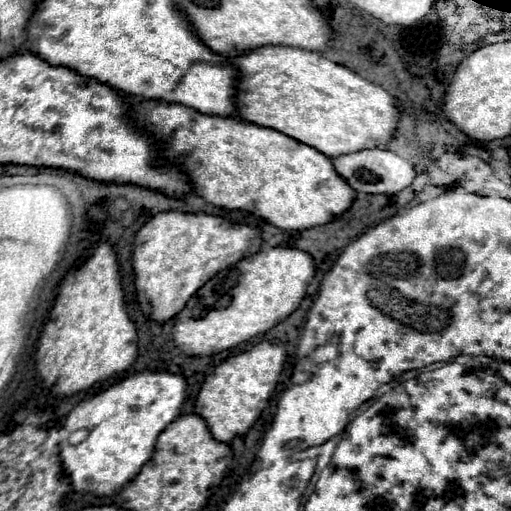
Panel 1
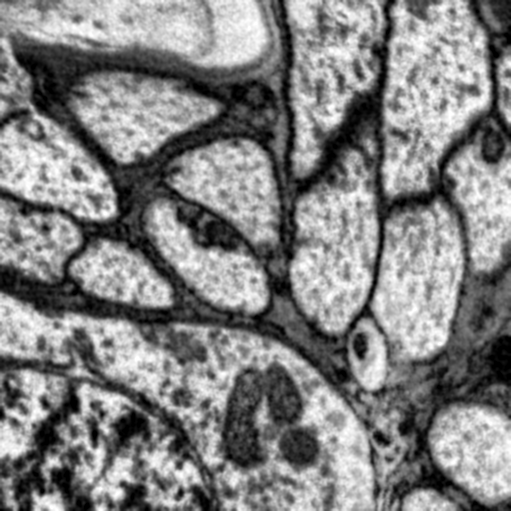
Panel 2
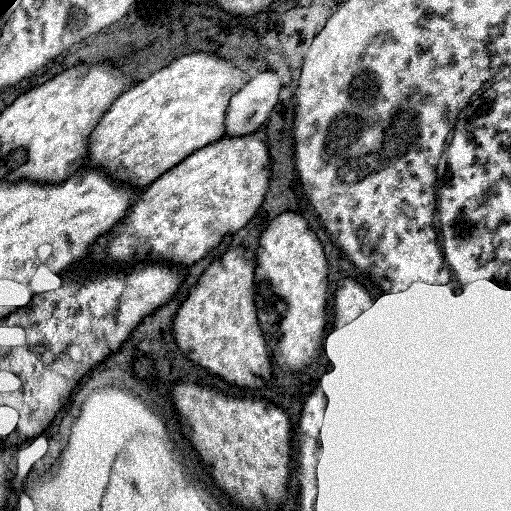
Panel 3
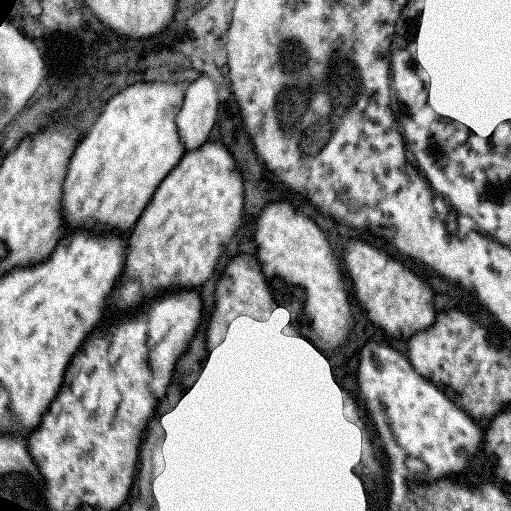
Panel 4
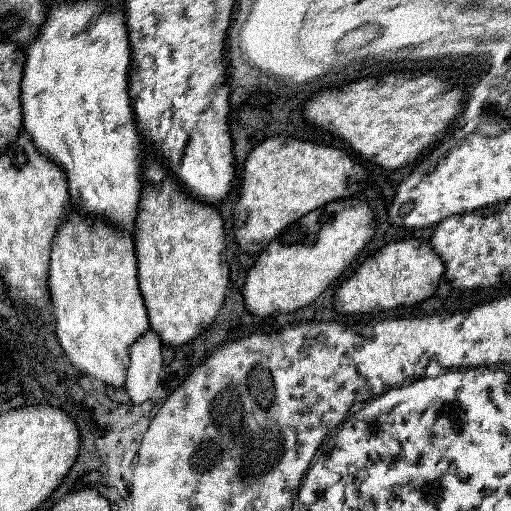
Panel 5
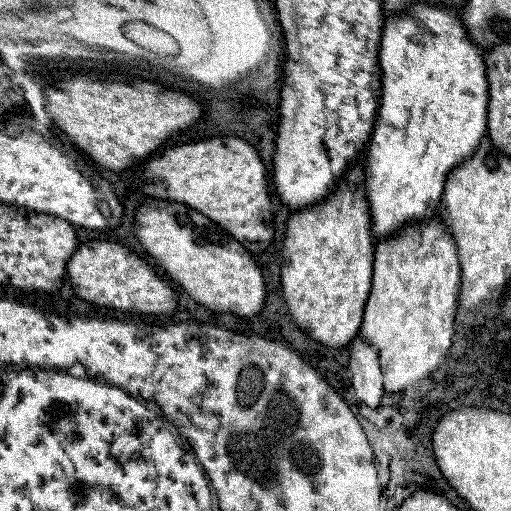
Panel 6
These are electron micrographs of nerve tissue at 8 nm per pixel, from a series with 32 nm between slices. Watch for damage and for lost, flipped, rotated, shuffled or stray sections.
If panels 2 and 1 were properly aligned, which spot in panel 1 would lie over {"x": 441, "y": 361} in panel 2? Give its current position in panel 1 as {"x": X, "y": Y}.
{"x": 405, "y": 103}

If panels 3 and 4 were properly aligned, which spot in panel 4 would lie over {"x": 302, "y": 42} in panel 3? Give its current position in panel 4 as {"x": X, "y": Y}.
{"x": 218, "y": 40}

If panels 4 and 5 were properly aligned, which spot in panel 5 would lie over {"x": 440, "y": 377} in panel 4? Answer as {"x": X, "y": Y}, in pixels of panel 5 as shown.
{"x": 473, "y": 219}

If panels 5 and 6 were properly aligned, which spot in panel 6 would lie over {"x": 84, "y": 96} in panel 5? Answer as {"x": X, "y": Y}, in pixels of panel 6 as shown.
{"x": 426, "y": 96}

